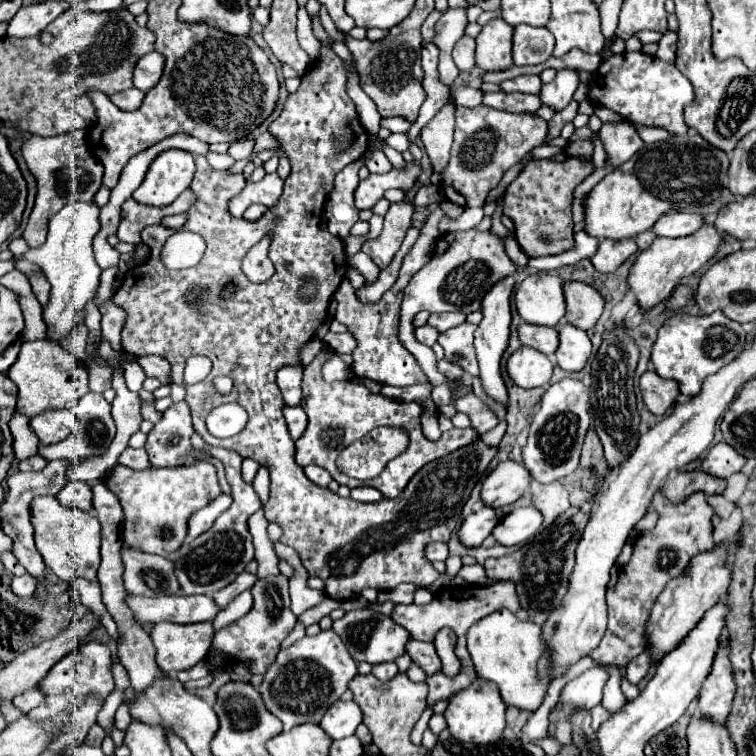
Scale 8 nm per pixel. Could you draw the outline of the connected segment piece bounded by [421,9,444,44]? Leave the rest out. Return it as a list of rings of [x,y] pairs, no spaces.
[[[434,9],[425,19],[421,27],[421,34],[423,37],[423,44],[432,43],[435,36],[435,25],[439,18],[444,14],[442,11]]]

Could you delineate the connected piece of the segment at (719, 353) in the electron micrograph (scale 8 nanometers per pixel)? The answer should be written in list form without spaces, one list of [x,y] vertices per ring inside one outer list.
[[[715,311],[711,315],[697,315],[697,317],[677,313],[669,317],[659,329],[657,341],[653,345],[651,361],[659,377],[675,379],[683,395],[695,397],[701,391],[703,379],[719,371],[729,361],[733,361],[743,351],[743,345],[745,345],[743,327],[735,321],[729,321],[721,311]]]

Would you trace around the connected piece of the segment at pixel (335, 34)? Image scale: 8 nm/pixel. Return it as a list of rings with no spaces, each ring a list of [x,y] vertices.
[[[321,5],[319,11],[319,18],[323,27],[333,39],[345,43],[343,34],[336,29],[332,19],[330,18],[329,14],[327,13],[327,10],[325,9],[325,7],[323,7],[323,5]]]

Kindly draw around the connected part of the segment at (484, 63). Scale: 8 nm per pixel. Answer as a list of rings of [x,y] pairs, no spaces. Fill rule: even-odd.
[[[501,17],[491,19],[477,35],[475,61],[483,71],[505,71],[513,67],[511,59],[511,37],[513,27]]]

